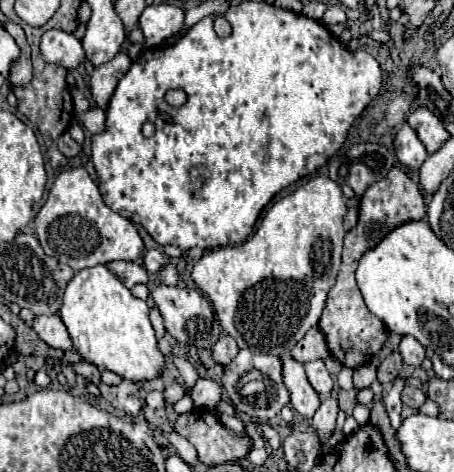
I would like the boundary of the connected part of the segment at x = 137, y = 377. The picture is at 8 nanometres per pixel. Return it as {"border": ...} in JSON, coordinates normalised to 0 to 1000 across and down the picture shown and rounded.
{"border":[[[229,561],[167,578],[141,621],[132,672],[159,710],[172,752],[216,782],[238,782],[295,811],[339,807],[366,782],[366,761],[348,739],[348,722],[326,676],[322,638],[300,633]]]}

